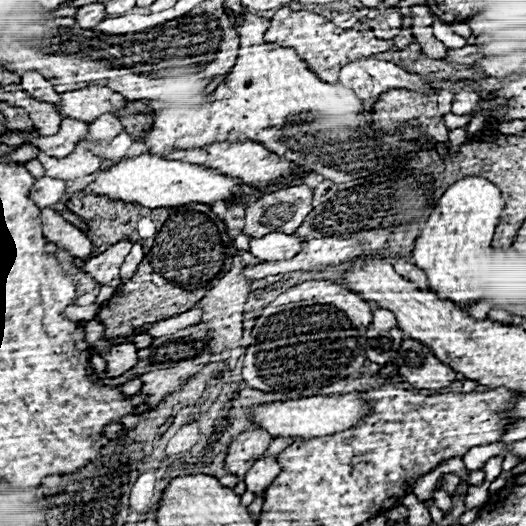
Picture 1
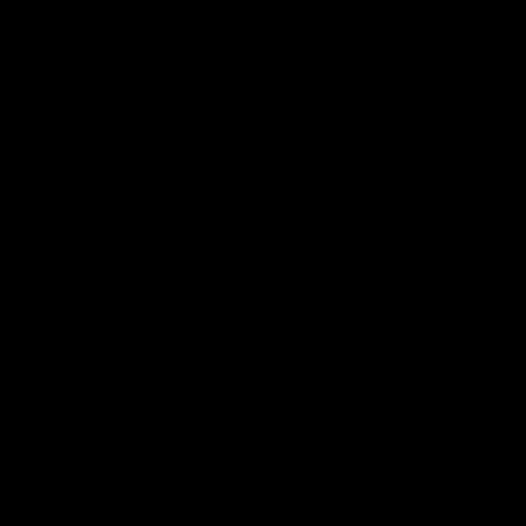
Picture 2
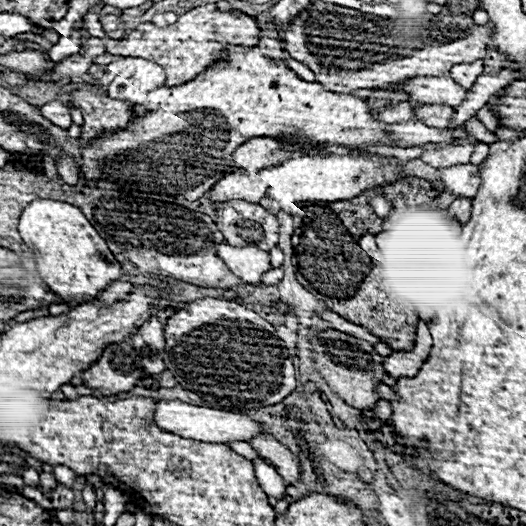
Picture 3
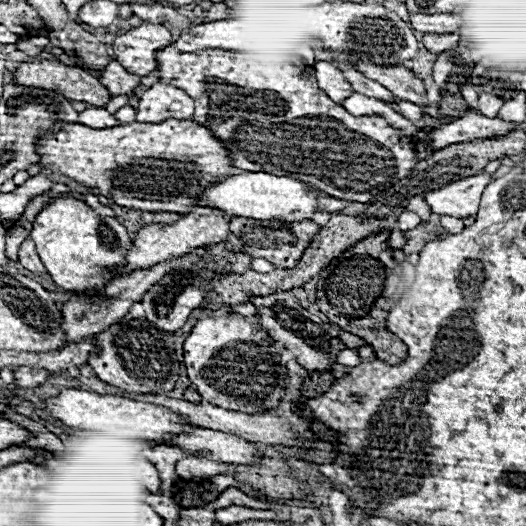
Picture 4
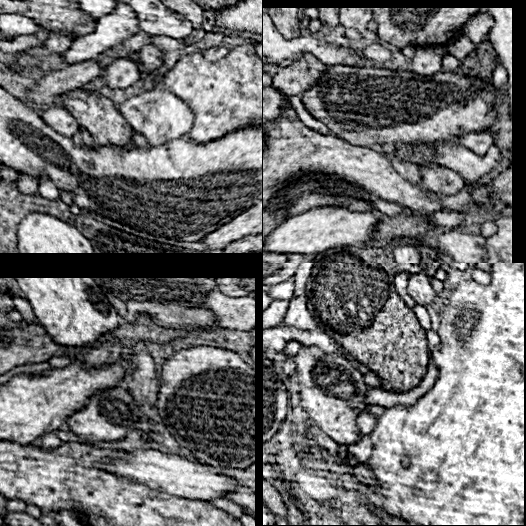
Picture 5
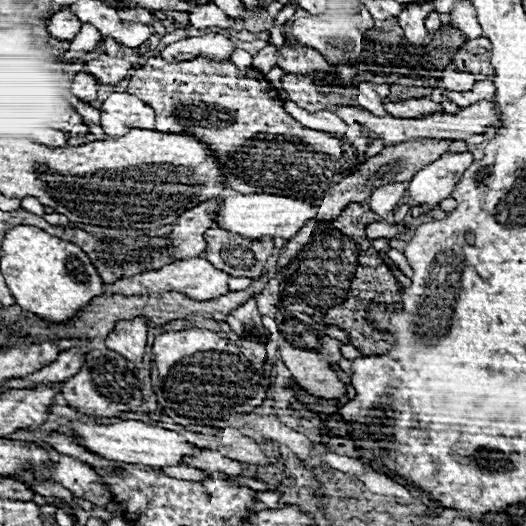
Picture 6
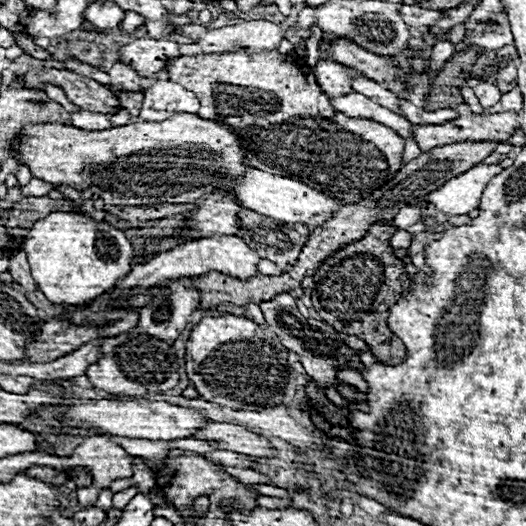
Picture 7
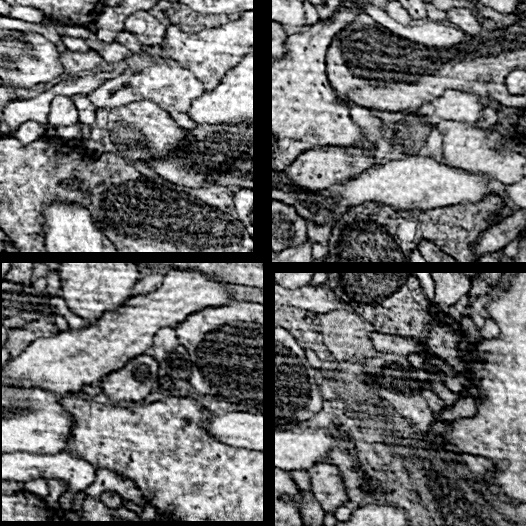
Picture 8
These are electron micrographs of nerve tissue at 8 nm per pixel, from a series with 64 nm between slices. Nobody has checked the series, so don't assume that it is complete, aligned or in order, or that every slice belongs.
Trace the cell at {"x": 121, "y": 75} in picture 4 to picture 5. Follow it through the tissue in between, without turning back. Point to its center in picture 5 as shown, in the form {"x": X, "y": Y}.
{"x": 124, "y": 74}

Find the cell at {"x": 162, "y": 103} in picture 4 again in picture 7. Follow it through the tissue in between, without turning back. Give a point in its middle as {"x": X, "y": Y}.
{"x": 163, "y": 98}

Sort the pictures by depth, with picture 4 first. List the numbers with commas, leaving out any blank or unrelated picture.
4, 7, 6, 5, 3, 1, 8

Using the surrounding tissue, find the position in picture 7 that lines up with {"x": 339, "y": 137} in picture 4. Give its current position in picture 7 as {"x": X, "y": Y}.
{"x": 333, "y": 139}

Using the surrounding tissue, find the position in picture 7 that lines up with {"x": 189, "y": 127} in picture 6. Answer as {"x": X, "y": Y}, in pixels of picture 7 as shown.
{"x": 230, "y": 109}

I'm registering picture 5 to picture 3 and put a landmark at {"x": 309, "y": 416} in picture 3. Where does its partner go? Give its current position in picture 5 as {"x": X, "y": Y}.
{"x": 300, "y": 452}

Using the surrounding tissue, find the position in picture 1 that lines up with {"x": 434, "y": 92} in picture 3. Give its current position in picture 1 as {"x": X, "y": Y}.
{"x": 76, "y": 105}

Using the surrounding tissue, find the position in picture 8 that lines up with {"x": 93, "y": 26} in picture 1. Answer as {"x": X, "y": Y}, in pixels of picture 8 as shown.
{"x": 459, "y": 33}

